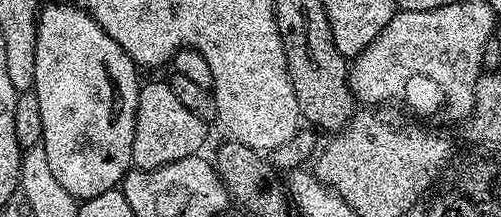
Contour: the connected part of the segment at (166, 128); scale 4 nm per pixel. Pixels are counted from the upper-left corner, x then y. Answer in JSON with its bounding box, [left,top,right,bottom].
[132,81,208,170]

